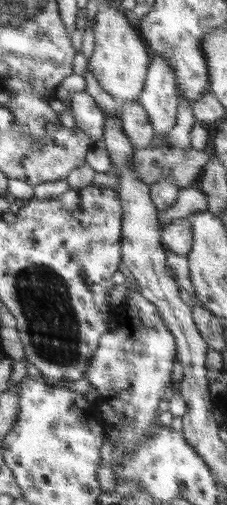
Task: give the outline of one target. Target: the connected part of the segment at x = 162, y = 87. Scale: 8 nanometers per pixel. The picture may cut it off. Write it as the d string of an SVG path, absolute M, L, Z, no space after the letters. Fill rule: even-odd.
M152 56L138 103L148 114L154 134L168 135L176 124L180 105L177 82L171 63L163 56Z

